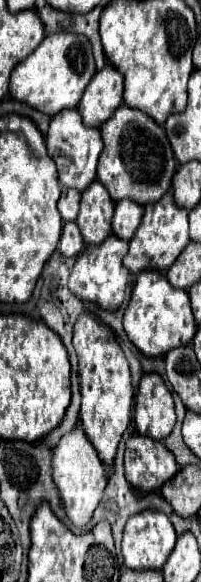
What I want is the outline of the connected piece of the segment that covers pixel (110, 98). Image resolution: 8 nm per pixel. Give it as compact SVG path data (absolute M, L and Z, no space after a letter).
M105 65L87 85L77 111L87 127L99 127L103 121L107 121L107 117L111 117L111 113L115 113L115 109L119 109L121 103L123 75L113 65Z

